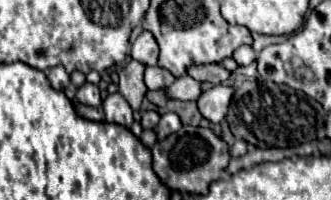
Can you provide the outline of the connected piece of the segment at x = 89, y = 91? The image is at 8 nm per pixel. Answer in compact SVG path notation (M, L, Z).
M85 83L83 87L77 89L77 99L79 99L79 103L89 105L89 107L99 107L103 103L101 93L99 93L99 87L97 85L91 85L91 83Z

